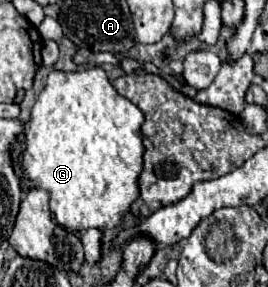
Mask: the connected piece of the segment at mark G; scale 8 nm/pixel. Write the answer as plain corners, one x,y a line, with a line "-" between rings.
87,67
73,73
49,73
47,85
33,105
31,121
25,131
27,149
23,153
23,169
37,187
49,191
49,207
61,227
85,231
89,227
113,229
121,225
123,215
139,197
139,173
145,153
141,137
143,121
141,109
115,91
101,67

